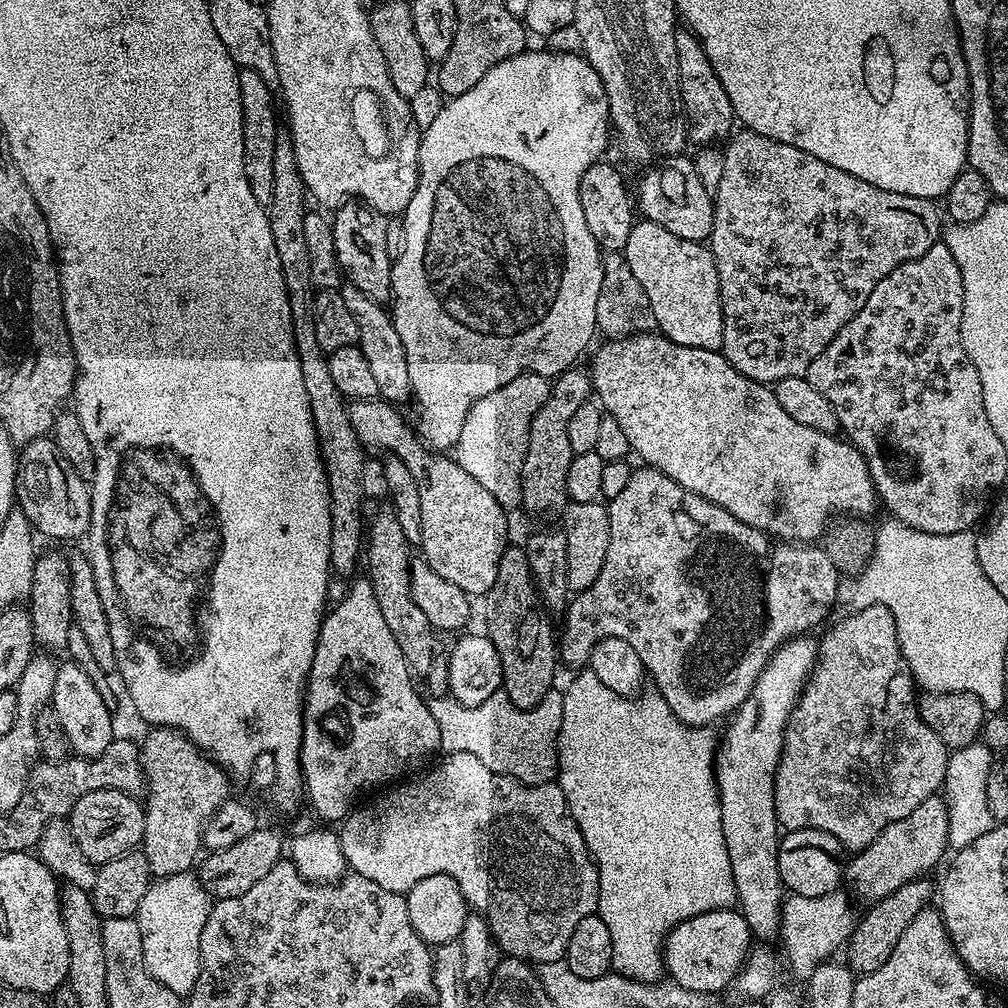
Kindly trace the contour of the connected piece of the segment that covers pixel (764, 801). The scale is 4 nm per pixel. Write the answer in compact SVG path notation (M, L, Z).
M805 634L802 636L795 636L792 640L788 640L783 644L779 650L768 659L768 664L762 670L762 674L758 678L758 682L754 682L754 690L746 698L746 702L742 702L742 706L736 709L734 715L731 717L730 723L732 725L728 728L728 733L725 734L724 740L719 741L714 767L716 769L716 793L720 795L720 821L722 822L722 838L726 838L726 854L730 854L730 870L734 878L734 890L736 891L736 904L738 910L746 918L746 922L750 926L753 937L760 942L768 942L771 936L775 937L780 930L780 913L783 909L786 899L786 889L782 882L782 874L778 870L778 850L780 849L781 833L778 831L776 823L776 811L774 810L774 782L776 781L776 771L778 770L778 762L780 761L780 754L782 752L782 742L784 741L784 731L788 725L790 714L796 708L796 699L799 698L800 693L804 690L804 685L808 683L808 674L812 667L816 665L816 654L818 651L818 644L815 639L811 640L811 635Z

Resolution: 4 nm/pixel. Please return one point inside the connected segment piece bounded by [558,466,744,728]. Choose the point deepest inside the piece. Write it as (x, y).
(656, 591)

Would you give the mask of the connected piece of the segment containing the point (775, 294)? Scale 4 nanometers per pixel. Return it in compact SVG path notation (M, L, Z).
M738 132L723 145L722 182L718 182L718 190L712 201L714 222L710 247L718 270L722 302L722 351L730 366L734 366L734 370L738 370L746 378L757 380L759 384L775 386L784 378L805 375L810 362L814 362L814 358L818 358L818 354L822 354L822 350L826 350L826 346L834 342L842 326L846 326L846 322L850 322L850 318L854 318L854 314L858 314L858 310L866 306L866 298L874 294L874 286L878 286L878 282L882 282L882 278L886 278L890 270L914 258L922 258L922 254L926 254L926 250L930 250L930 246L941 239L942 227L940 228L940 216L936 213L937 205L933 201L914 198L910 194L878 190L878 186L870 186L870 182L862 182L862 178L854 178L854 174L838 170L838 166L830 166L830 162L822 162L822 158L814 158L814 154L806 154L806 150L798 150L798 146L774 142L774 138L766 138L757 132Z

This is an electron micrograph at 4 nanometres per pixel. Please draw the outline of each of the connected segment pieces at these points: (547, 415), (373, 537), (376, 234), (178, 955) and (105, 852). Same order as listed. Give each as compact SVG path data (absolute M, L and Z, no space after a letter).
M573 366L560 373L550 384L550 394L546 402L534 414L530 422L530 434L526 454L520 471L520 502L523 511L532 516L552 516L563 513L568 507L568 491L566 490L566 470L570 470L570 462L574 453L570 450L570 438L566 434L566 426L570 418L578 411L578 406L589 403L593 395L592 377L580 366Z
M390 510L380 512L376 517L371 517L366 528L366 564L368 560L367 579L372 581L374 586L374 598L378 598L378 606L382 614L386 617L386 626L390 626L390 634L394 634L394 639L398 642L398 650L402 650L402 658L406 658L409 669L417 677L422 678L430 670L430 662L438 655L436 648L437 633L432 627L430 618L418 610L418 602L414 602L414 594L410 594L410 574L412 573L412 560L410 555L410 545L406 534L402 534L402 526L398 526L398 518Z
M345 202L331 217L334 250L347 283L358 286L371 300L388 302L392 298L393 253L388 253L389 217L375 212L363 202Z
M191 871L182 874L170 874L159 877L148 885L146 898L138 906L134 919L142 930L142 958L144 969L154 977L166 990L174 990L182 998L187 998L194 990L194 982L198 982L200 973L200 943L202 942L202 926L206 926L206 918L210 914L213 901L208 892L200 885L199 875Z
M94 790L74 802L66 819L78 842L78 850L91 864L102 865L127 852L139 849L144 842L144 804L135 795L118 790Z

